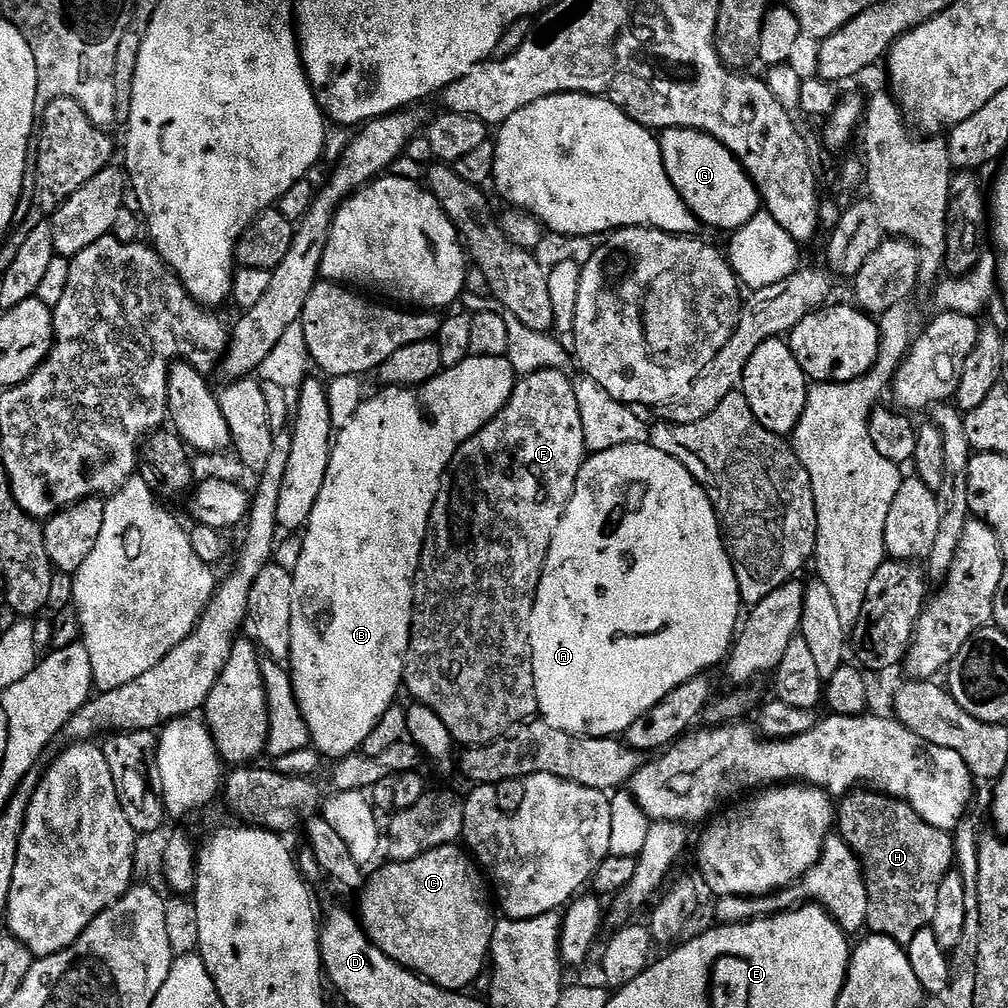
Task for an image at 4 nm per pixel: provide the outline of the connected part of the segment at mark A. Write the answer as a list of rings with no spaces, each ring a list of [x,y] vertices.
[[[650,442],[614,446],[614,450],[602,450],[601,452],[591,453],[591,455],[585,459],[584,465],[580,467],[576,489],[570,498],[570,502],[566,506],[563,516],[560,518],[560,524],[556,528],[554,538],[550,542],[550,550],[548,551],[546,562],[544,563],[544,573],[540,579],[540,585],[536,591],[536,601],[534,602],[532,621],[530,622],[530,630],[528,631],[528,641],[532,643],[532,665],[534,666],[536,706],[539,715],[543,717],[543,719],[550,721],[558,730],[566,730],[575,736],[619,737],[631,726],[631,724],[638,722],[642,717],[647,716],[650,709],[661,704],[666,698],[666,694],[670,694],[675,688],[682,686],[690,678],[707,673],[709,671],[707,668],[714,667],[720,659],[721,663],[721,661],[731,653],[732,645],[738,635],[738,625],[742,620],[740,608],[742,609],[742,601],[740,598],[738,578],[736,577],[736,566],[732,562],[732,557],[728,555],[728,546],[724,539],[724,533],[720,527],[720,517],[717,513],[715,504],[712,502],[711,495],[704,488],[703,484],[696,481],[692,471],[686,466],[682,466],[682,462],[678,462],[670,454],[662,454],[662,450],[658,450]]]

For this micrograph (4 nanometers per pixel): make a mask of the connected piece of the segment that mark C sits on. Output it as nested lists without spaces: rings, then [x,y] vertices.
[[[443,844],[413,860],[392,860],[373,876],[371,873],[359,893],[358,919],[370,939],[394,962],[451,992],[471,989],[468,987],[483,974],[484,963],[487,965],[490,960],[492,935],[498,921],[496,916],[492,917],[492,908],[488,905],[489,889],[487,892],[476,884],[467,855],[463,847]]]

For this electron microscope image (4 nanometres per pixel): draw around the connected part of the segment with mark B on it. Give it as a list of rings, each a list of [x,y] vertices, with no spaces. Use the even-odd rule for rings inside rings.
[[[469,355],[468,359],[463,360],[458,366],[444,368],[435,378],[427,380],[425,384],[410,388],[388,386],[383,389],[385,392],[380,392],[377,396],[370,397],[369,395],[354,414],[350,424],[335,433],[330,462],[326,470],[326,482],[322,482],[322,494],[318,494],[318,502],[314,502],[314,510],[310,514],[306,531],[303,533],[302,556],[292,578],[299,619],[301,616],[302,619],[313,620],[316,624],[324,620],[324,640],[293,639],[290,657],[293,692],[301,713],[304,715],[306,726],[309,727],[311,747],[316,749],[321,757],[332,756],[331,759],[337,761],[344,756],[359,753],[364,747],[366,738],[370,738],[370,734],[386,714],[386,710],[390,710],[397,703],[396,695],[399,694],[400,688],[402,692],[402,685],[406,680],[406,661],[412,646],[412,618],[416,607],[416,573],[420,571],[420,555],[424,553],[424,546],[430,535],[432,512],[436,509],[437,500],[441,499],[446,473],[451,469],[456,451],[470,437],[478,434],[478,430],[486,427],[508,404],[517,383],[518,373],[505,357]]]

